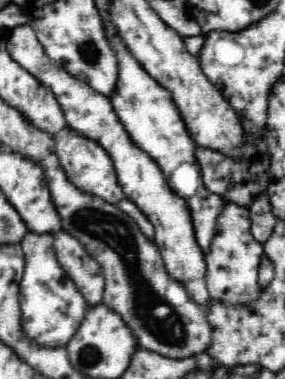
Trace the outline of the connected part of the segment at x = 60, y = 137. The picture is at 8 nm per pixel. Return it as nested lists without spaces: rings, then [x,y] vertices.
[[[68,124],[55,134],[54,140],[61,165],[74,185],[80,187],[83,191],[102,196],[106,201],[114,203],[114,205],[118,206],[126,214],[129,214],[138,223],[140,230],[146,236],[154,238],[154,225],[146,214],[140,210],[140,207],[125,196],[125,191],[122,190],[122,185],[118,181],[112,157],[110,157],[109,151],[105,147],[100,146],[94,139],[88,138],[77,130],[70,128]]]

